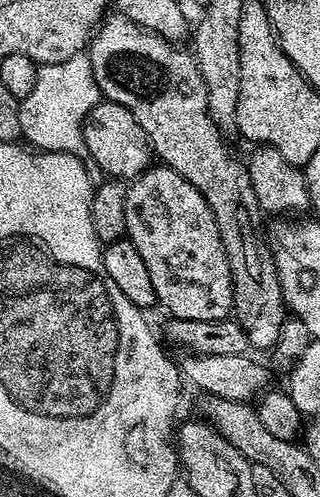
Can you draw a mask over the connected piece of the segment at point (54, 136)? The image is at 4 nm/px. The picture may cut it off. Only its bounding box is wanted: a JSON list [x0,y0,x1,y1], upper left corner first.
[20,53,107,183]

